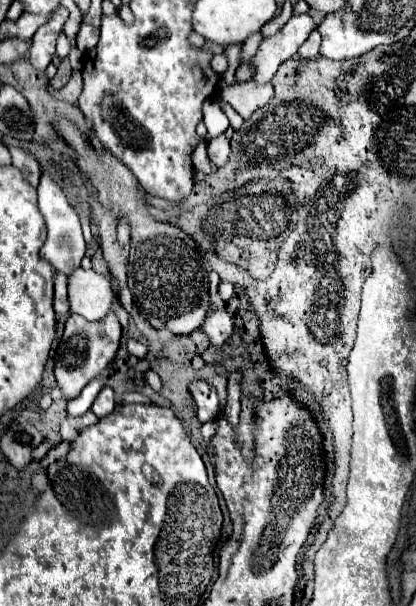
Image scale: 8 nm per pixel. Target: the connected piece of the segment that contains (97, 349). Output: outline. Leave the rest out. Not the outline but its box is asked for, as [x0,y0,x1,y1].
[55,312,121,400]

